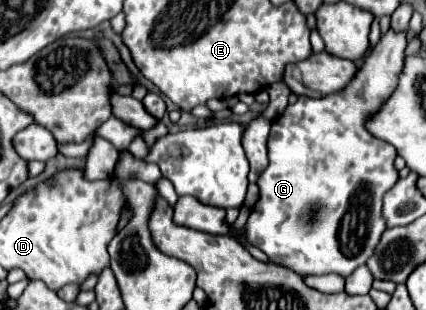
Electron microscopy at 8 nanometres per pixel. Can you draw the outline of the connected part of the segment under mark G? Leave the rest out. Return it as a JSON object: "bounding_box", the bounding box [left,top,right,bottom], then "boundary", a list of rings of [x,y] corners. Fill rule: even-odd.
{"bounding_box":[245,29,405,277],"boundary":[[[389,29],[343,91],[321,99],[299,97],[295,105],[289,105],[283,115],[273,119],[269,165],[259,175],[257,185],[261,195],[245,225],[249,243],[265,251],[269,261],[285,265],[301,275],[337,273],[347,277],[373,255],[383,231],[387,229],[381,215],[381,199],[399,181],[399,171],[395,169],[395,147],[373,137],[367,131],[367,121],[395,91],[405,65],[405,47],[405,33],[393,33]]]}

